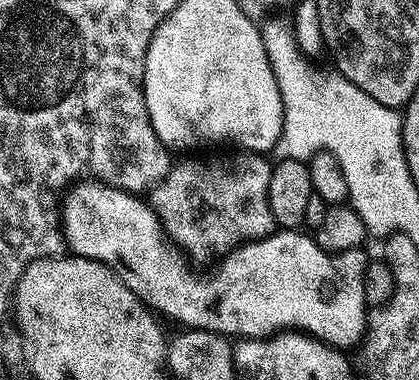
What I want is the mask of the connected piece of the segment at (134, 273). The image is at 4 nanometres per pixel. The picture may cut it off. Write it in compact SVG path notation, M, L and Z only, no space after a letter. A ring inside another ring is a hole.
M85 179L77 180L62 197L62 232L67 248L71 250L75 256L88 257L91 261L100 261L103 265L111 267L111 269L126 282L128 288L133 290L136 296L139 297L149 309L159 314L161 318L169 317L170 320L177 321L180 327L205 329L211 333L221 334L229 339L259 339L261 337L271 337L281 331L296 330L317 337L318 340L325 341L328 345L341 351L348 351L351 345L352 348L359 346L364 335L364 327L368 323L363 293L363 279L364 268L367 267L370 257L369 254L364 254L365 250L363 248L342 251L341 253L327 253L322 247L316 245L315 240L313 240L307 232L286 229L274 232L260 241L250 241L246 245L239 245L234 252L228 254L227 257L219 262L218 268L220 268L220 270L217 271L216 277L195 277L195 275L187 269L189 266L186 264L185 258L181 256L179 252L173 251L166 244L166 238L161 230L160 221L157 220L156 212L153 211L151 204L149 204L147 200L130 194L126 192L125 189L116 189L113 185L106 185L103 180L100 179L91 179L92 181L84 180Z

